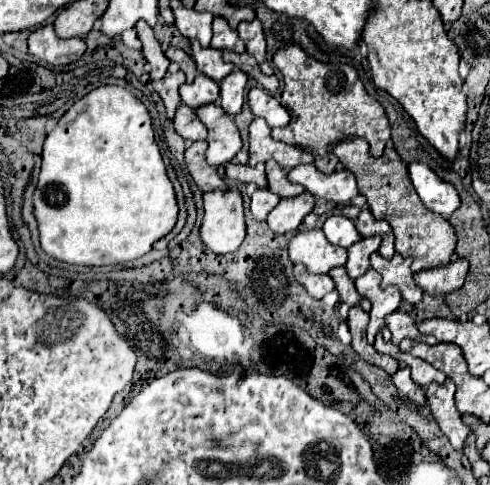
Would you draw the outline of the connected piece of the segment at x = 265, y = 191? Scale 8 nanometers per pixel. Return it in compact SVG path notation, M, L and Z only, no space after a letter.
M257 188L251 196L251 212L257 220L265 220L267 214L279 204L281 196L271 192L269 188Z

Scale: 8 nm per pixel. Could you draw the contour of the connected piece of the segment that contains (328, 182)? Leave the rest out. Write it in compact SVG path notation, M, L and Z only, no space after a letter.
M301 164L289 172L291 182L305 186L311 194L337 204L348 204L359 194L355 176L349 170L323 174L315 164Z

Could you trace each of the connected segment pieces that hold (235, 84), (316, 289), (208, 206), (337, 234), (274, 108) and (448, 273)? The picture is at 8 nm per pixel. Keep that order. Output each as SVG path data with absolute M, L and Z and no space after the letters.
M235 70L225 80L221 80L219 104L229 116L235 116L235 114L241 112L245 86L247 86L247 74L241 72L241 70Z
M295 264L293 272L295 272L297 282L303 284L313 298L323 298L327 292L331 292L335 288L329 274L317 274L317 276L313 276L313 274L307 272L307 268L303 264Z
M213 190L203 196L205 218L201 226L201 238L215 254L235 252L245 240L245 208L243 196L235 190Z
M341 214L327 218L323 224L323 232L331 244L341 246L341 248L349 248L351 244L355 244L363 238L359 234L359 230L355 228L355 222L347 216L341 216Z
M251 88L249 90L249 106L251 106L253 114L265 118L265 122L271 128L289 124L289 112L281 106L281 102L275 96L271 96L263 88Z
M457 258L455 262L449 262L445 266L433 266L433 268L417 272L415 282L427 294L433 294L433 296L449 294L463 286L467 270L469 270L469 262L465 258Z

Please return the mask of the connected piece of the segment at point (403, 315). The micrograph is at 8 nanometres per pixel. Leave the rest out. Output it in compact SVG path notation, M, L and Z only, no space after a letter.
M395 310L391 312L387 318L385 318L391 334L393 334L393 344L399 344L401 338L405 336L411 336L415 340L421 340L421 342L427 342L427 344L435 344L433 338L429 336L423 336L419 330L417 330L417 324L413 320L413 316L409 316L407 312L401 312L401 310Z

